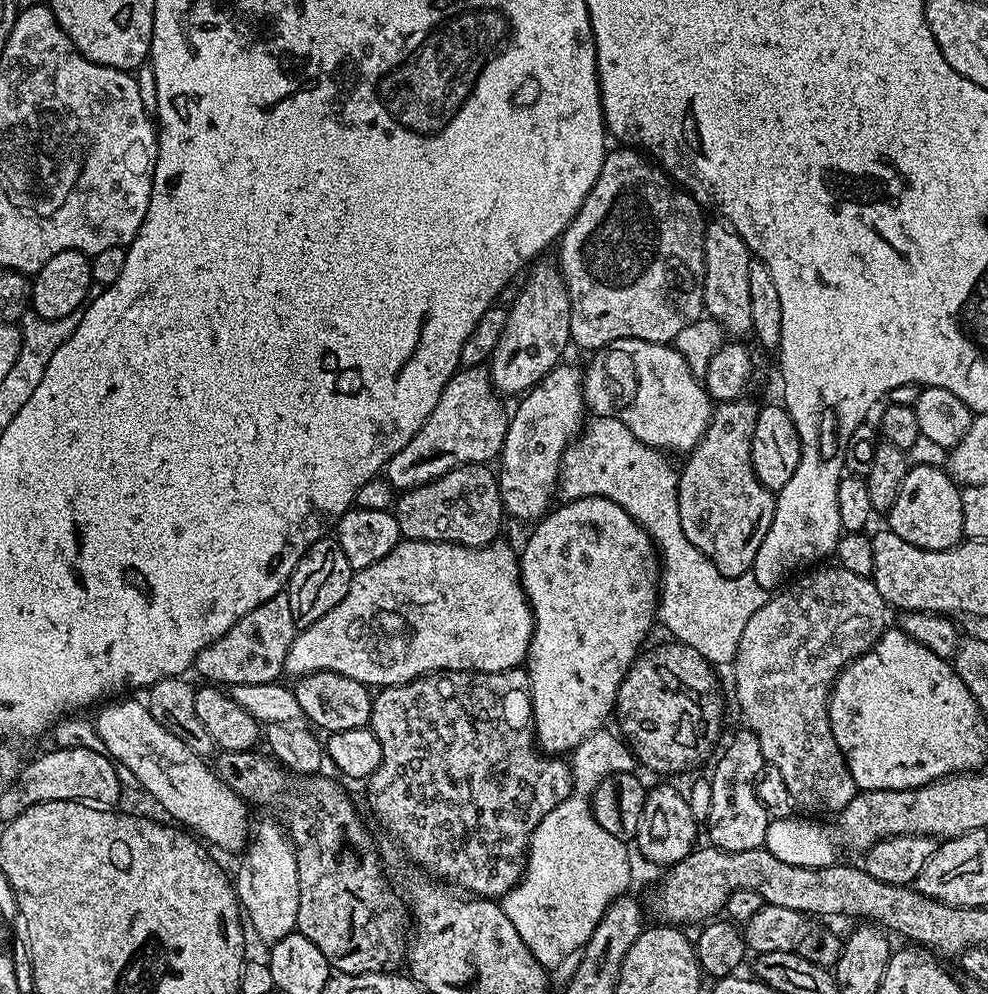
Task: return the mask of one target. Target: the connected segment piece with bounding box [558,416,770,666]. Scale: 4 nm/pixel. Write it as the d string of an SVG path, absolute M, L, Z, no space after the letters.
M596 416L592 424L592 444L580 444L573 442L564 451L560 459L560 479L558 481L558 492L565 501L575 502L582 498L601 496L618 506L626 514L630 514L640 527L645 528L650 537L651 543L656 545L658 560L662 567L658 572L658 603L656 614L659 623L664 623L664 628L669 632L669 637L675 638L679 643L690 646L702 654L709 664L731 665L736 657L739 639L746 622L753 617L754 612L769 600L769 593L751 574L743 576L723 576L714 562L706 558L686 538L682 531L682 518L678 518L678 479L677 469L668 465L669 457L661 454L657 449L646 446L630 434L630 430L618 418L609 416Z

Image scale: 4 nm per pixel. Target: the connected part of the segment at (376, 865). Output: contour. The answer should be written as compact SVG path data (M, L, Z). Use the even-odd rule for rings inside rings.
M256 750L251 752L221 751L215 757L214 767L218 778L222 778L222 782L226 782L226 786L236 789L244 797L245 801L253 802L252 800L257 800L260 804L273 804L278 811L285 812L288 815L286 832L296 849L296 861L298 862L298 918L296 919L296 931L303 934L306 938L310 938L310 942L314 942L314 946L318 946L318 950L322 950L329 969L335 970L337 973L366 974L367 972L396 972L399 969L399 964L401 967L406 960L406 945L410 940L410 920L406 915L406 908L402 903L401 897L399 900L392 893L392 888L388 885L387 878L384 877L384 868L380 865L380 856L376 853L376 844L372 841L372 836L368 833L368 828L364 825L363 818L356 813L355 802L348 797L348 792L339 784L339 782L341 783L339 779L336 779L337 781L327 780L324 774L317 774L307 777L303 781L305 784L300 788L302 780L299 775L289 775L275 759L269 758L267 755L264 755L265 757L259 756L258 753L259 751Z

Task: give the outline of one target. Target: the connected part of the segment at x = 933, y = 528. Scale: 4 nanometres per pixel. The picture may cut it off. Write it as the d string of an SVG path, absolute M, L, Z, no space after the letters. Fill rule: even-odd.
M912 464L901 484L894 504L886 513L889 533L927 552L953 548L965 539L961 489L943 467Z

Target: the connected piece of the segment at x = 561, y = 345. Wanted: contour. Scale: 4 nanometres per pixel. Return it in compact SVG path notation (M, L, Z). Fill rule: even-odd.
M537 263L527 273L528 281L525 282L524 288L522 284L515 302L508 308L506 330L502 330L502 338L498 338L498 346L494 346L492 351L490 361L492 385L505 397L516 395L519 397L535 388L542 378L546 378L546 374L550 374L552 368L565 359L564 351L570 348L572 338L570 334L570 298L564 276L555 263L539 264Z

